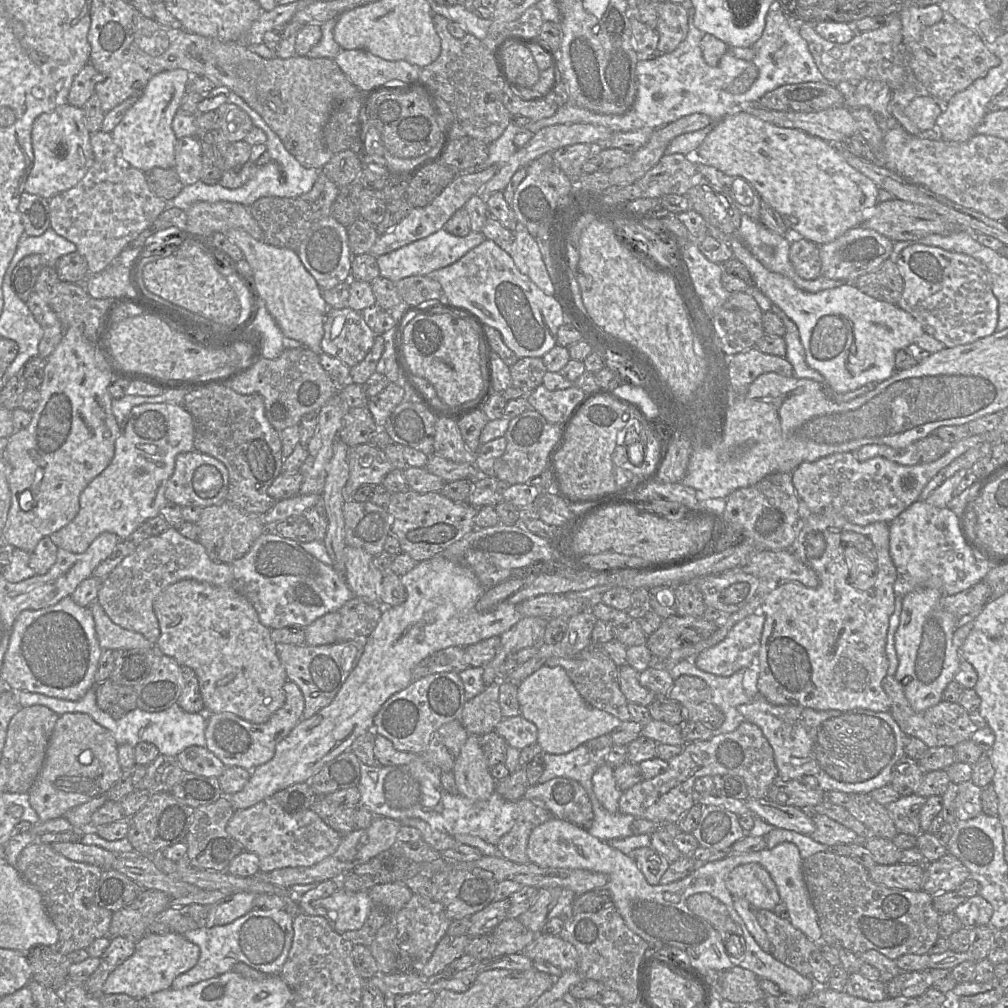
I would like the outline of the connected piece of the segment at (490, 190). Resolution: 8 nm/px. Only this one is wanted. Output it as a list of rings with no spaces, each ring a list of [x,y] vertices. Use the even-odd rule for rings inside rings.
[[[557,124],[544,127],[537,133],[535,133],[531,140],[525,146],[517,149],[506,164],[498,168],[495,175],[483,186],[483,188],[480,190],[480,193],[477,195],[486,199],[495,192],[504,191],[511,178],[519,169],[528,167],[531,162],[545,153],[553,153],[559,148],[574,144],[601,143],[604,140],[610,138],[612,135],[613,132],[611,132],[606,127],[593,124]]]

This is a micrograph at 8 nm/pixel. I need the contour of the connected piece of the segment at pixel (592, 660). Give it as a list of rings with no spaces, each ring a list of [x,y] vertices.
[[[589,646],[575,658],[550,657],[545,664],[549,667],[561,666],[571,679],[581,697],[591,706],[608,712],[621,722],[630,720],[627,700],[619,685],[619,667],[601,649],[600,646]]]

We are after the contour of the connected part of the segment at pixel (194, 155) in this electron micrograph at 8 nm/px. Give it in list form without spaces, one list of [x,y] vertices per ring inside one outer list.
[[[182,137],[175,144],[174,169],[184,186],[200,180],[202,151],[198,137]]]

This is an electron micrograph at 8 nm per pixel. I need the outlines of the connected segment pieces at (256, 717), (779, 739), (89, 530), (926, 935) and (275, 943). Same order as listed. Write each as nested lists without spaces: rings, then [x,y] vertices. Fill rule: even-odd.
[[[191,579],[181,580],[163,589],[154,600],[153,608],[160,627],[160,636],[154,645],[158,653],[194,670],[206,715],[230,712],[259,724],[268,721],[284,705],[284,684],[288,679],[279,659],[279,646],[271,638],[271,629],[261,624],[252,604],[231,585],[216,586]]]
[[[758,695],[750,703],[738,706],[744,721],[757,725],[774,752],[778,779],[796,780],[824,792],[869,794],[890,784],[896,762],[905,756],[907,735],[903,733],[890,712],[866,709],[817,711],[811,708],[773,705]]]
[[[144,403],[133,407],[120,424],[120,434],[115,441],[115,454],[111,463],[81,492],[78,514],[70,523],[53,533],[51,540],[58,548],[72,553],[83,553],[104,532],[114,533],[120,540],[128,539],[139,525],[160,514],[167,502],[165,489],[174,473],[176,456],[193,450],[193,417],[182,405]]]
[[[830,852],[804,859],[802,871],[818,917],[821,943],[840,944],[856,955],[875,950],[894,961],[907,954],[929,955],[939,937],[941,914],[933,907],[933,896],[927,892],[877,884],[861,864]]]
[[[251,910],[235,921],[221,926],[202,927],[187,931],[183,936],[200,948],[200,956],[197,964],[185,973],[177,976],[170,988],[182,989],[232,970],[235,964],[244,963],[249,967],[261,971],[266,975],[280,974],[280,971],[288,957],[293,940],[293,917],[286,910]]]

